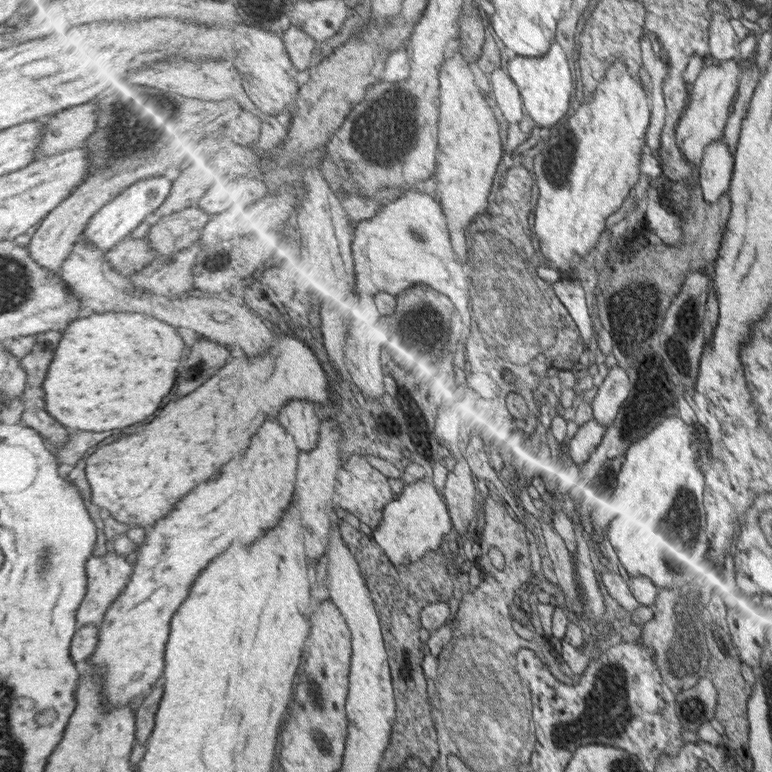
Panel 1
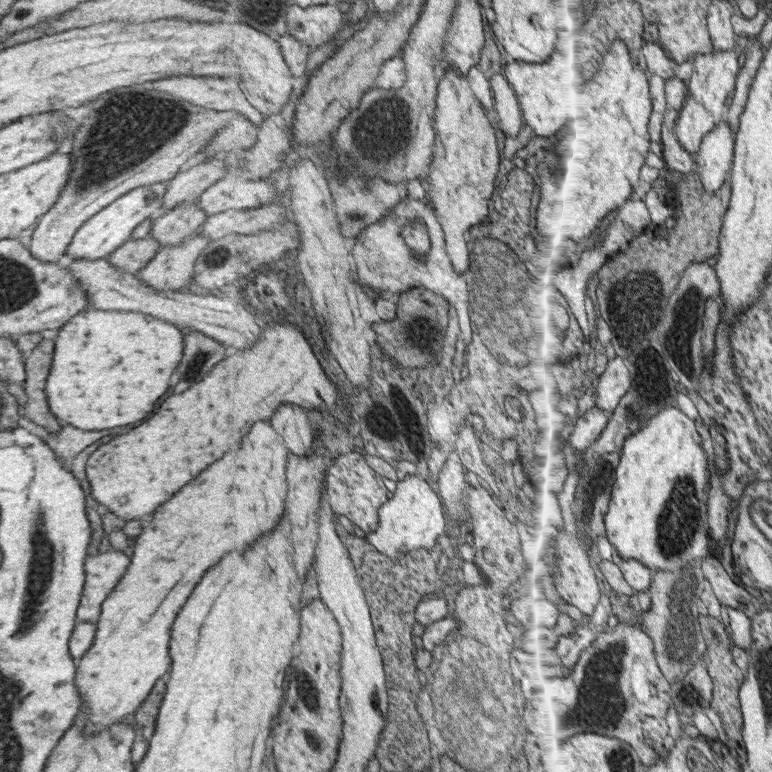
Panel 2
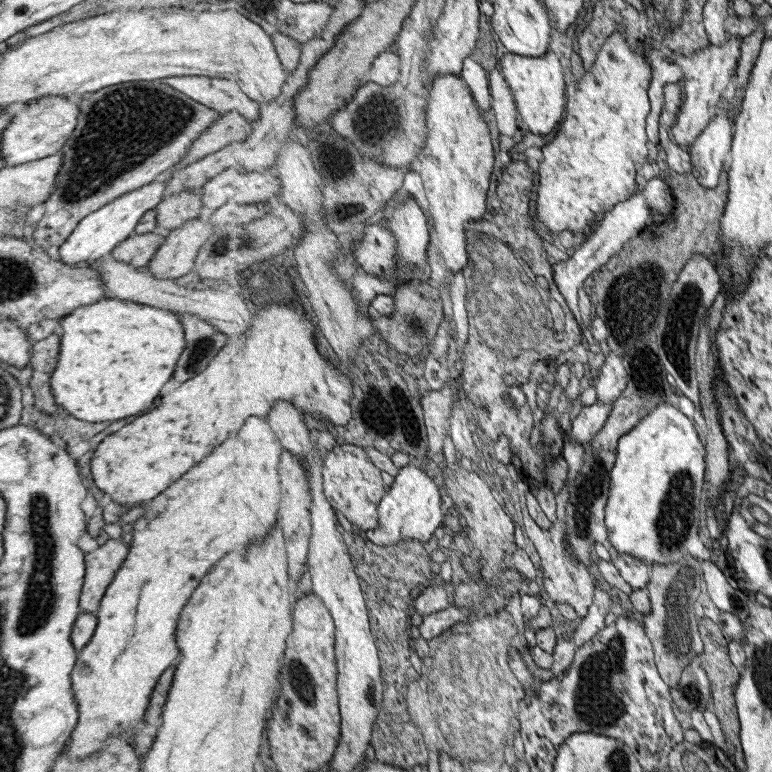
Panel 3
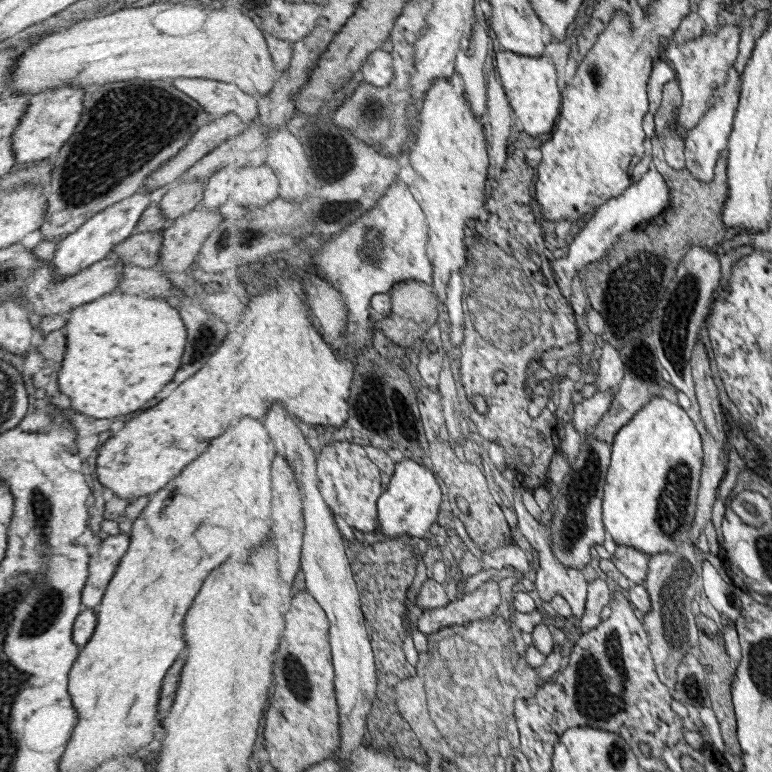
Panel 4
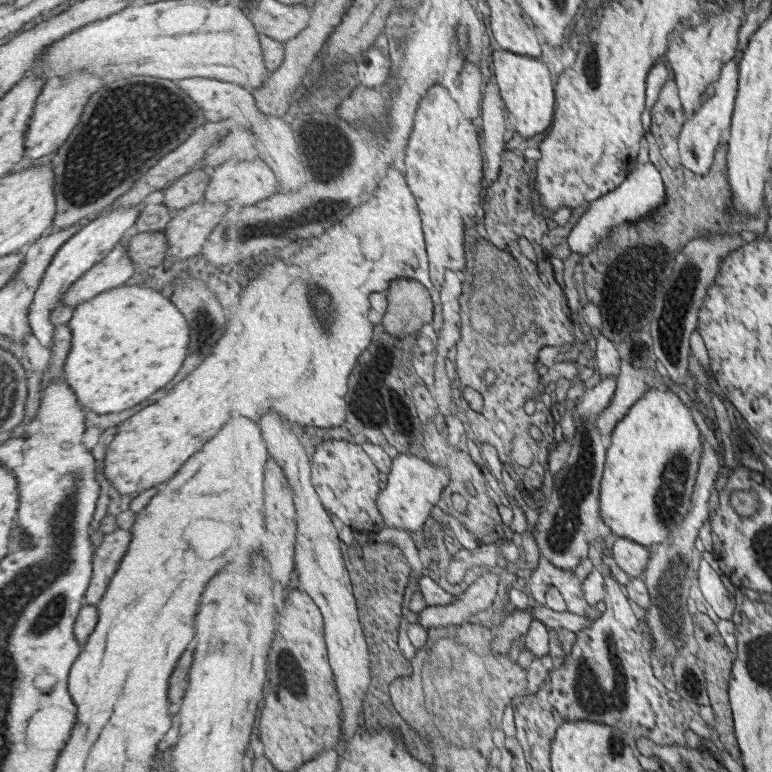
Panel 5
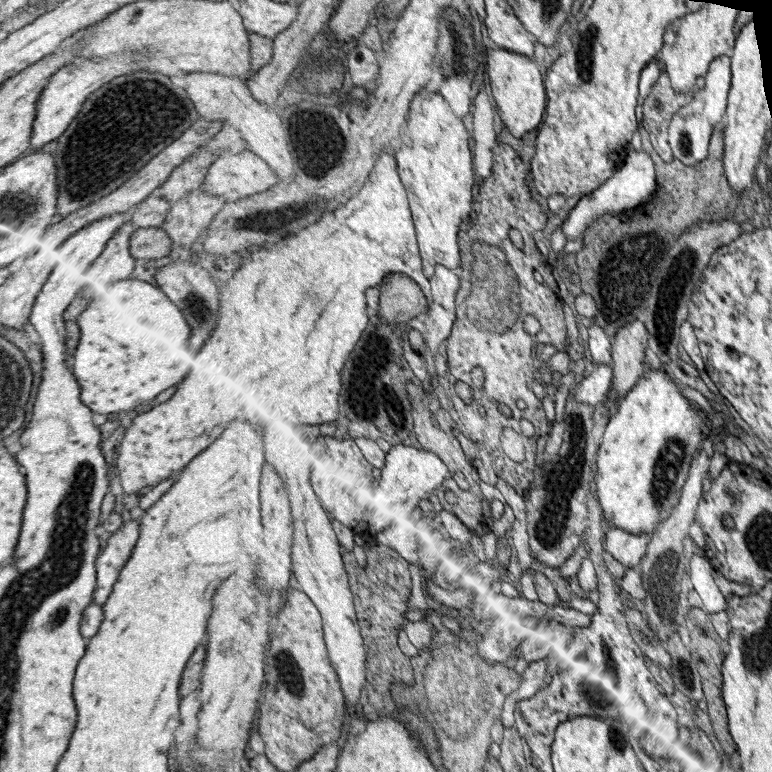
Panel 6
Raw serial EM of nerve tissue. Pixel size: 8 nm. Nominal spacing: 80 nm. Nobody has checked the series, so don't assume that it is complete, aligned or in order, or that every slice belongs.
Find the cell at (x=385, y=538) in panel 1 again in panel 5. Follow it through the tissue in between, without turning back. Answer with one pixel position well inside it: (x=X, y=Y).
(x=413, y=488)

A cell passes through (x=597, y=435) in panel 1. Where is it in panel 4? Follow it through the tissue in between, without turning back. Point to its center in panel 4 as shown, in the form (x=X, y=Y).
(x=589, y=414)

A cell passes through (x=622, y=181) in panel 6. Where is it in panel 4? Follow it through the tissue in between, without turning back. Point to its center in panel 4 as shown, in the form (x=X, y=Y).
(x=647, y=199)

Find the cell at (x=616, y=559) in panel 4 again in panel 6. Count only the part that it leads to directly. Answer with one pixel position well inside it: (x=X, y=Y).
(x=631, y=550)

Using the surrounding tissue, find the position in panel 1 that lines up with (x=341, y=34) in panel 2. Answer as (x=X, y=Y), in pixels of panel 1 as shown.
(x=338, y=27)

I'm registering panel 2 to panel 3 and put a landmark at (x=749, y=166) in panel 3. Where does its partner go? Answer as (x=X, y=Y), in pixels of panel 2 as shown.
(x=749, y=162)

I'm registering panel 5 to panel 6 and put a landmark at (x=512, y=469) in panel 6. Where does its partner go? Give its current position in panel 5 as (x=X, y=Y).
(x=516, y=472)

